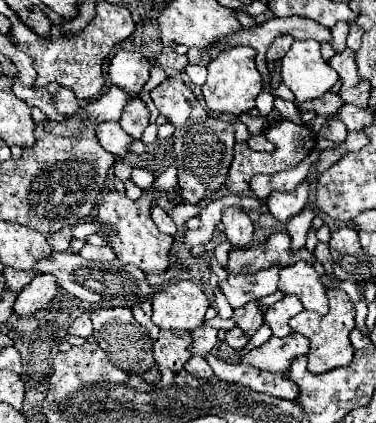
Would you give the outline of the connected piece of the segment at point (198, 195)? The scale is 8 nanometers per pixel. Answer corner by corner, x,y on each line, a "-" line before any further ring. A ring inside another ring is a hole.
176,76
166,78
158,88
154,88
150,92
150,98
158,112
166,116
170,124
174,124
172,154
178,168
180,196
190,204
208,200
226,184
228,170
234,158
234,126
228,122
212,120
208,110
194,96
192,88

